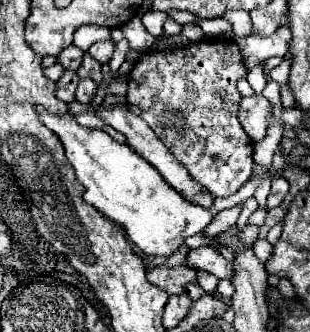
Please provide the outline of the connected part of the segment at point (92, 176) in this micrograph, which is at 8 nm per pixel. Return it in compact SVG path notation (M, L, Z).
M38 107L38 115L40 121L60 137L66 149L66 159L74 167L78 183L86 189L84 199L90 205L96 205L96 209L100 209L112 221L124 225L132 243L146 257L170 257L176 253L186 237L202 233L217 213L252 197L269 173L247 181L230 197L215 198L212 209L204 209L200 205L188 203L174 187L168 187L168 183L160 179L160 173L152 165L148 165L128 145L116 143L108 133L80 127L72 115L56 117L46 113L42 107Z

